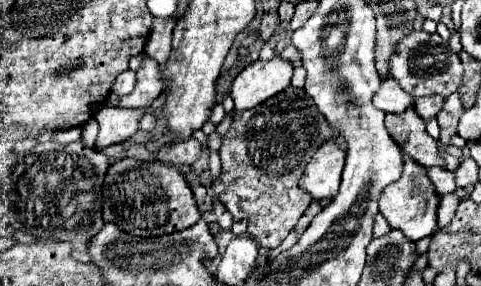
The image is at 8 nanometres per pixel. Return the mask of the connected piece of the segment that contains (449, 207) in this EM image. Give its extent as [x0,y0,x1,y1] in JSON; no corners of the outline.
[438,194,460,228]

